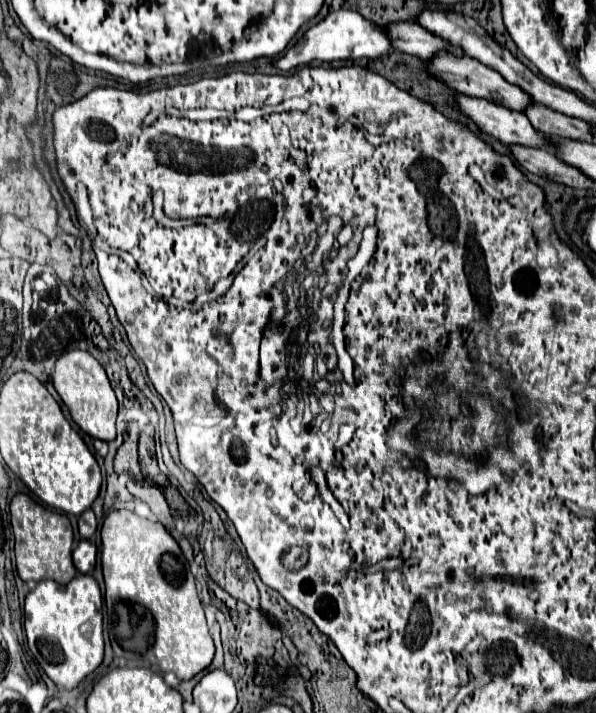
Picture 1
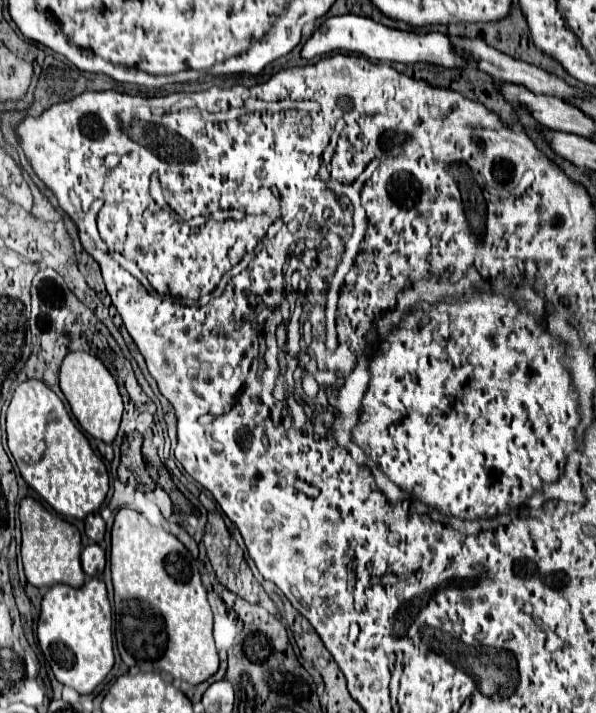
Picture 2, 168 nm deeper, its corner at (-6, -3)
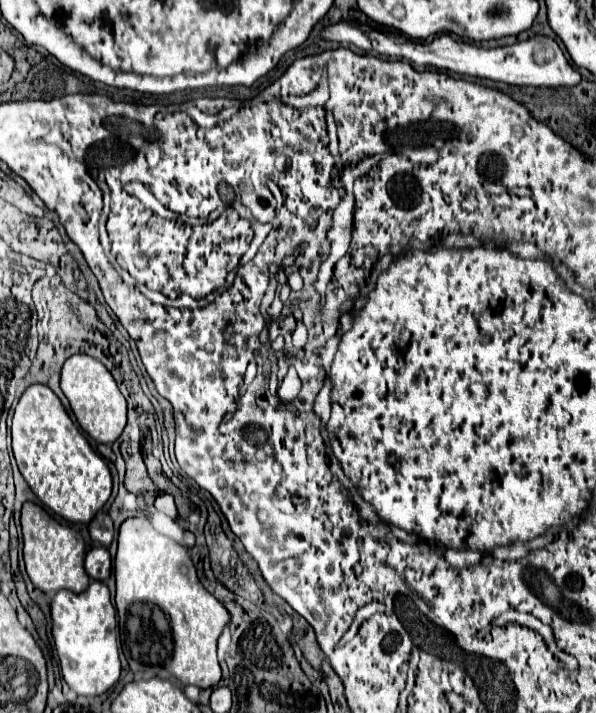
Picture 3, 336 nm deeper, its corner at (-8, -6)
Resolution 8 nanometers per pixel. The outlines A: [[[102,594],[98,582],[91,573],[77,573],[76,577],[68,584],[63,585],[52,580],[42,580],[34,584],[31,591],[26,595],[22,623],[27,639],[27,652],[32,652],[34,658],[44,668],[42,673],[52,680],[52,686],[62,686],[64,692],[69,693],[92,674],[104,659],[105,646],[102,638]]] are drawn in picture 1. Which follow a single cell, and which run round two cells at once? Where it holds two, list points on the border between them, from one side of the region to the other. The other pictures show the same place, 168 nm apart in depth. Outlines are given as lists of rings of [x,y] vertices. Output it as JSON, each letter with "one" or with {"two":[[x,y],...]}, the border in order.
{"A":"one"}

